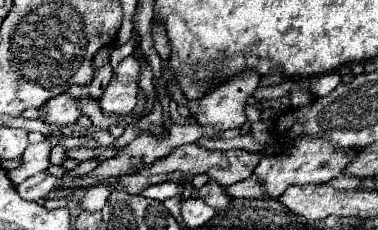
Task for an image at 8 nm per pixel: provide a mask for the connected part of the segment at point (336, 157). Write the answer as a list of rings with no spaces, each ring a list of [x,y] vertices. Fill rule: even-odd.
[[[299,137],[291,143],[291,151],[287,155],[269,155],[263,157],[261,163],[255,169],[255,175],[259,183],[265,187],[265,193],[271,199],[277,199],[283,189],[291,185],[323,185],[329,179],[337,177],[343,173],[347,163],[351,163],[357,157],[355,149],[331,149],[331,143],[327,139],[309,139],[309,137]]]

